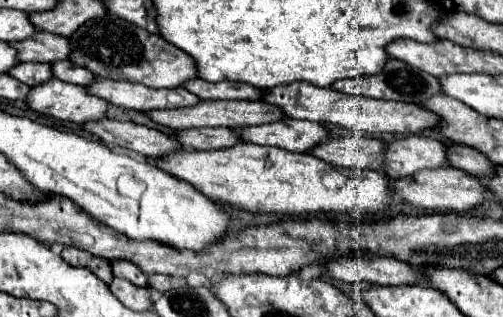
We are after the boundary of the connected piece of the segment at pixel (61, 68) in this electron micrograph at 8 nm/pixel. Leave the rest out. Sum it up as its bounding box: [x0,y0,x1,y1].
[52,61,98,85]

